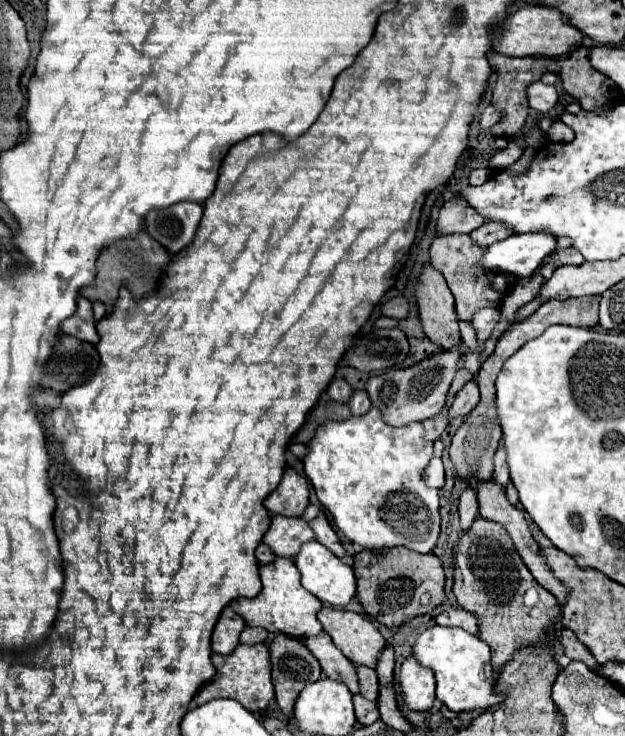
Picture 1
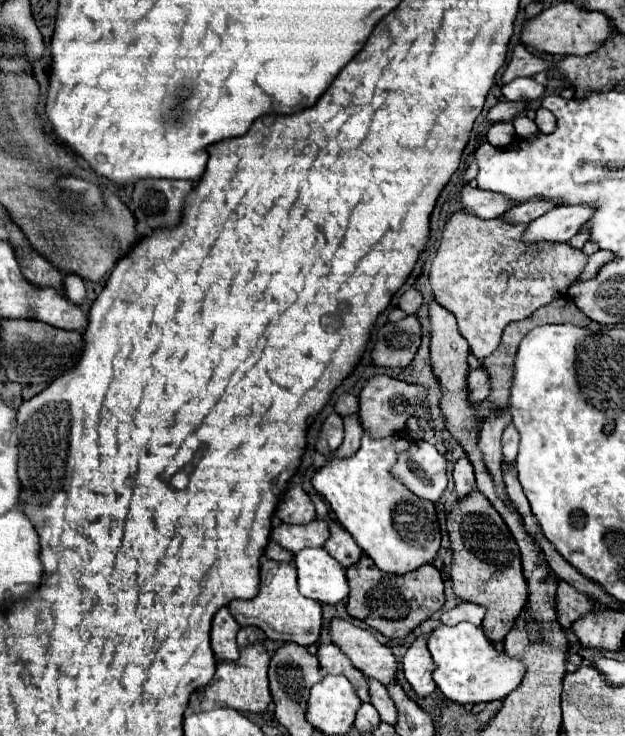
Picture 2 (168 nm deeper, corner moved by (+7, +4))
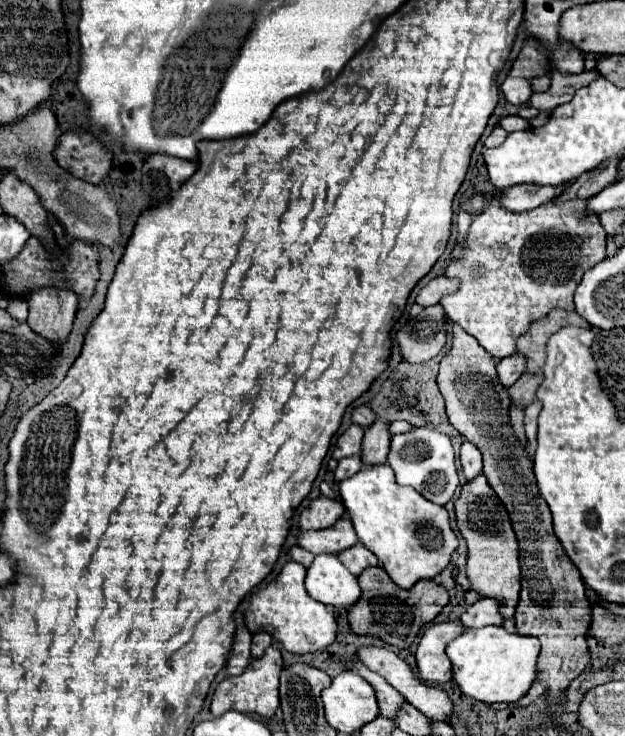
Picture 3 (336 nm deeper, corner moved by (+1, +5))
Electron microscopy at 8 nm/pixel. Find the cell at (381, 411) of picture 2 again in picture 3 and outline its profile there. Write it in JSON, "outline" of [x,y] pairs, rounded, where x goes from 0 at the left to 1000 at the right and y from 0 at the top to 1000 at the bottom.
{"outline":[[[602,572],[592,583],[582,588],[582,602],[579,602],[579,632],[608,632],[618,629],[621,621],[621,607],[624,607],[624,586],[621,577],[611,572]]]}

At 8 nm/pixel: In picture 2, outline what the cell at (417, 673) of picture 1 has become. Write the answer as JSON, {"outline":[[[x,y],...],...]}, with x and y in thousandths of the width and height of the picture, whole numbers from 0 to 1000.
{"outline":[[[669,867],[653,886],[643,894],[643,905],[646,905],[646,918],[656,927],[659,938],[669,946],[685,946],[698,938],[698,929],[691,927],[691,910],[698,908],[691,902],[691,891],[685,889],[682,880],[682,867]]]}

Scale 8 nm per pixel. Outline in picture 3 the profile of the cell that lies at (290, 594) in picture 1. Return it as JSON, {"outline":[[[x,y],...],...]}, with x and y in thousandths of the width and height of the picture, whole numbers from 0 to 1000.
{"outline":[[[470,762],[458,765],[435,792],[429,792],[422,800],[413,800],[413,806],[403,808],[390,836],[394,852],[400,860],[426,857],[458,885],[474,890],[512,885],[531,876],[538,868],[538,841],[531,827],[502,817],[490,806],[486,784],[490,784],[490,773],[480,765],[470,765]]]}

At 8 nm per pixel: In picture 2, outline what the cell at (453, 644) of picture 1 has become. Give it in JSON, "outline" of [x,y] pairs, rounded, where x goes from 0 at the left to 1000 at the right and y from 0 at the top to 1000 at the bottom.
{"outline":[[[704,848],[685,864],[685,883],[698,902],[691,916],[701,938],[723,954],[733,957],[765,957],[810,948],[822,935],[832,932],[838,918],[838,902],[832,897],[813,894],[797,886],[794,878],[781,872],[771,853],[755,848],[710,851]]]}

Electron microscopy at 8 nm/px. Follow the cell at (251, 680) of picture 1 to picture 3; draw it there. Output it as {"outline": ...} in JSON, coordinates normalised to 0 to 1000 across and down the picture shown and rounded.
{"outline":[[[432,879],[426,882],[422,893],[416,895],[406,895],[400,901],[400,906],[381,917],[381,920],[362,920],[342,947],[339,947],[339,958],[336,958],[336,966],[342,974],[352,974],[358,971],[362,966],[381,966],[381,969],[410,969],[416,974],[435,974],[448,958],[448,950],[445,950],[445,920],[448,920],[448,912],[454,909],[454,901],[451,901],[451,890],[442,879]]]}

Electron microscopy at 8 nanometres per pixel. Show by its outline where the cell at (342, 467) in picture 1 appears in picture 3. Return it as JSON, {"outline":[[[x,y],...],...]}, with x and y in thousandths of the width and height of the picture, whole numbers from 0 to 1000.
{"outline":[[[618,629],[579,635],[566,648],[544,656],[544,673],[550,689],[563,700],[579,740],[608,760],[608,768],[637,798],[656,800],[675,787],[694,787],[717,770],[720,757],[733,743],[717,694],[688,683],[662,664],[634,659],[630,640]]]}

